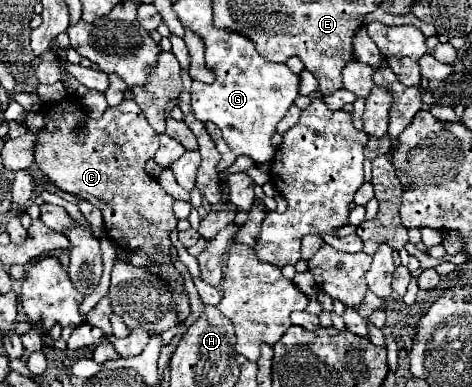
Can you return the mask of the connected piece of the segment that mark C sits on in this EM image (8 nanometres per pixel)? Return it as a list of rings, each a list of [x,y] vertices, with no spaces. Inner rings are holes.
[[[67,95],[63,101],[43,109],[41,113],[55,117],[57,131],[39,133],[35,147],[35,163],[39,169],[61,191],[81,197],[101,209],[107,235],[119,247],[141,249],[147,255],[147,269],[171,285],[171,291],[175,293],[175,313],[179,317],[177,323],[183,323],[191,315],[191,303],[185,293],[183,275],[175,269],[171,257],[169,233],[177,225],[173,215],[175,199],[167,195],[145,171],[145,163],[155,155],[159,139],[143,117],[139,105],[135,105],[131,99],[123,99],[123,103],[119,103],[115,109],[109,107],[101,119],[89,119],[77,95]],[[77,129],[85,129],[83,143],[77,143]]]

